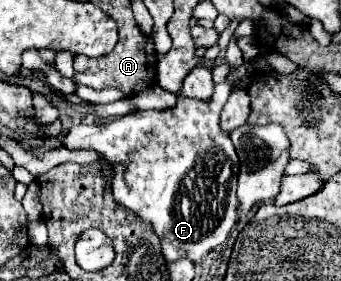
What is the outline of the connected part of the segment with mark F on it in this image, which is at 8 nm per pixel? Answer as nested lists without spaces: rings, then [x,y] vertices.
[[[222,82],[214,86],[212,100],[206,104],[202,100],[178,96],[176,106],[162,112],[144,110],[138,114],[126,114],[114,118],[106,124],[94,124],[94,126],[80,124],[70,128],[70,132],[62,142],[68,148],[92,148],[96,152],[100,150],[106,156],[106,160],[114,164],[112,192],[116,196],[116,202],[134,210],[152,226],[154,234],[160,238],[162,256],[168,264],[180,258],[188,258],[190,262],[202,260],[202,256],[206,256],[216,246],[226,242],[230,228],[238,220],[234,212],[234,208],[238,206],[236,200],[238,156],[234,152],[230,136],[226,136],[218,128],[220,112],[230,92],[232,86],[228,82]]]

